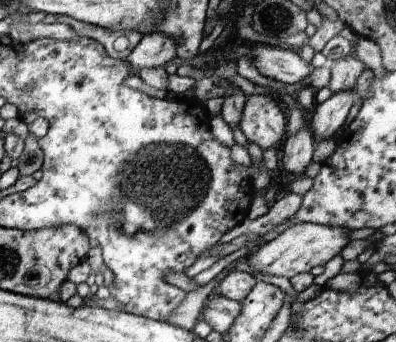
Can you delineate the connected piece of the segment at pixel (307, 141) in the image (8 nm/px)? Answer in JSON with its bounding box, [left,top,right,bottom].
[283,125,316,176]

